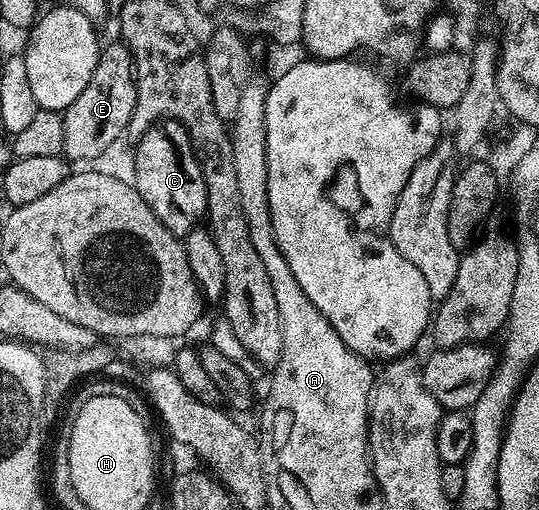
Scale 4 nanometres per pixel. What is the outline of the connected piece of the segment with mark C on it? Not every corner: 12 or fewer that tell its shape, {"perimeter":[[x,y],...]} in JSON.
{"perimeter":[[178,120],[137,141],[132,183],[172,235],[206,216],[202,167]]}

